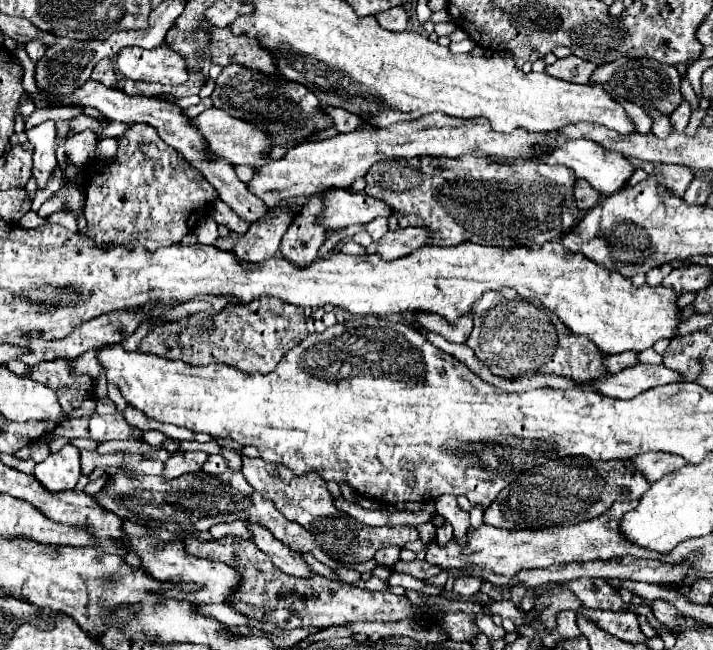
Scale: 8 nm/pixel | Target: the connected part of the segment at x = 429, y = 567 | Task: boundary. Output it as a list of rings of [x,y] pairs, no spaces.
[[[396,561],[394,571],[396,571],[396,573],[412,575],[412,577],[416,577],[416,579],[430,579],[430,577],[438,575],[438,573],[442,571],[442,567],[432,565],[432,563],[428,563],[428,561],[410,561],[410,563],[406,563],[406,561]]]

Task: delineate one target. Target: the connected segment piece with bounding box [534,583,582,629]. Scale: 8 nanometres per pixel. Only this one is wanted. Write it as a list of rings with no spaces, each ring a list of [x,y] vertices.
[[[550,583],[550,585],[552,585],[552,593],[540,593],[536,597],[534,609],[542,611],[542,615],[536,617],[536,619],[540,619],[546,627],[556,629],[556,615],[560,611],[566,611],[566,609],[572,609],[572,611],[576,612],[582,607],[582,603],[564,585],[560,585],[560,583]]]

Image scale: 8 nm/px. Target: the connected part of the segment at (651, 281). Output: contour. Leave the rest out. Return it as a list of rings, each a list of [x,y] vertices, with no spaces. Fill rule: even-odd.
[[[666,263],[666,265],[658,265],[654,269],[650,269],[650,273],[646,273],[646,283],[648,285],[660,285],[662,279],[672,271],[672,267]]]

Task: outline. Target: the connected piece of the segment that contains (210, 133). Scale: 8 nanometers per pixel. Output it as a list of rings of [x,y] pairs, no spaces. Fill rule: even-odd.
[[[214,107],[196,115],[192,119],[192,125],[196,125],[198,131],[204,135],[204,139],[208,143],[208,151],[214,157],[224,159],[234,167],[250,165],[254,171],[258,169],[258,165],[266,163],[266,153],[270,151],[270,137],[266,137],[266,133],[262,133],[260,129],[254,129],[254,125],[250,125],[246,121],[238,121],[236,117],[230,117],[226,111],[214,109]]]

